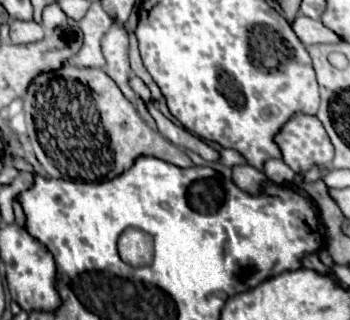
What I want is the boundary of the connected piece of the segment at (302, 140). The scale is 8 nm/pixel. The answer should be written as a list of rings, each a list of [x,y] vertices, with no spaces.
[[[298,114],[290,122],[286,122],[284,130],[276,136],[276,142],[282,150],[284,162],[294,170],[310,170],[320,164],[330,164],[334,156],[334,148],[324,134],[318,118]]]

